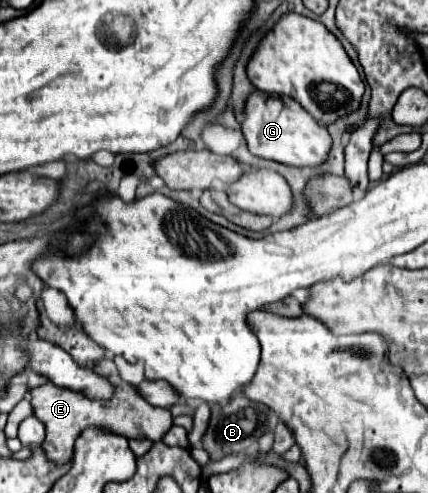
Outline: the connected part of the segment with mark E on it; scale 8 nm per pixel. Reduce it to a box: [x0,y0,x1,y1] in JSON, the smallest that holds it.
[30,359,172,463]

